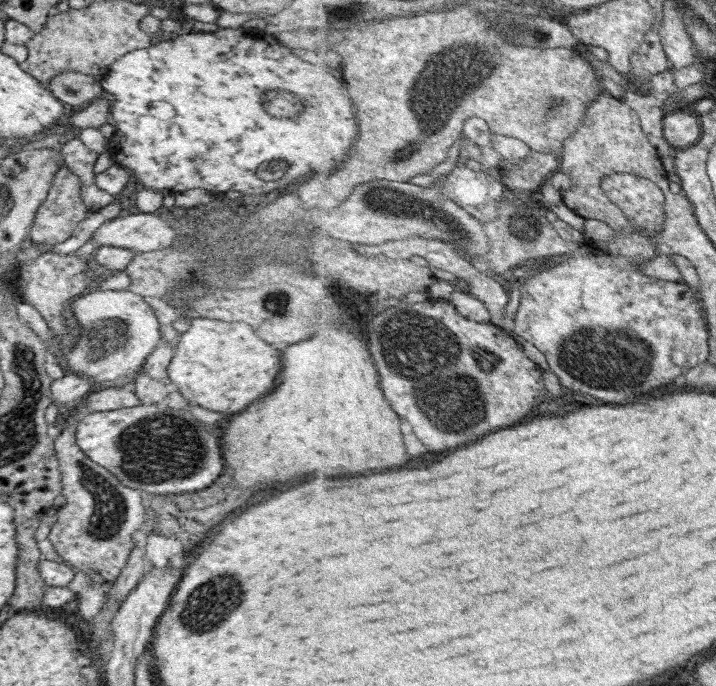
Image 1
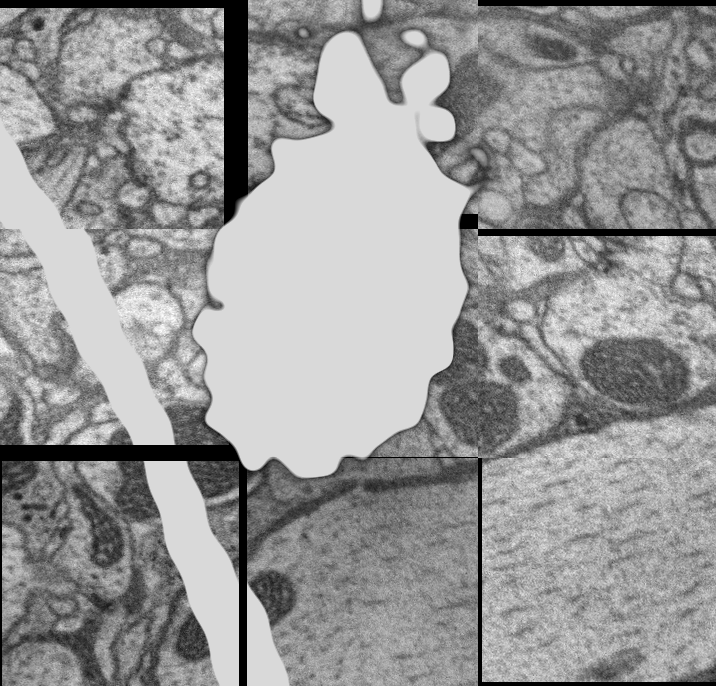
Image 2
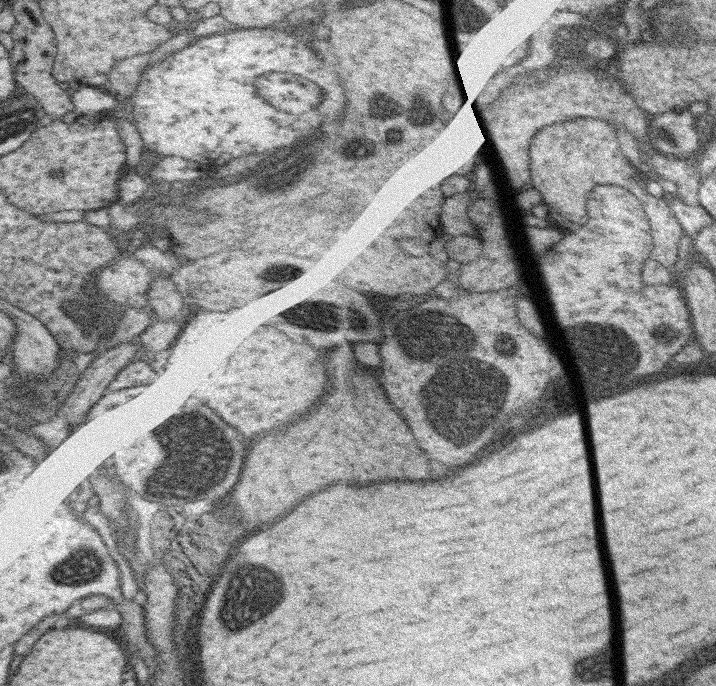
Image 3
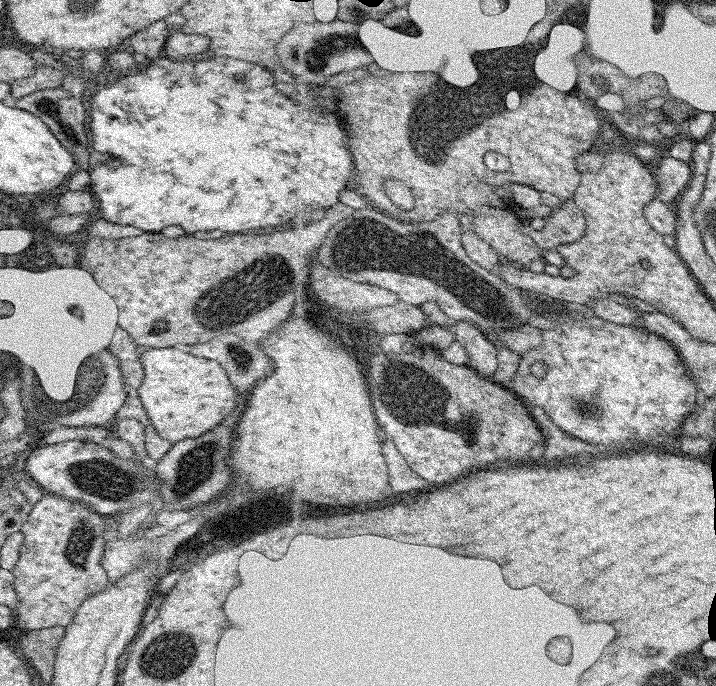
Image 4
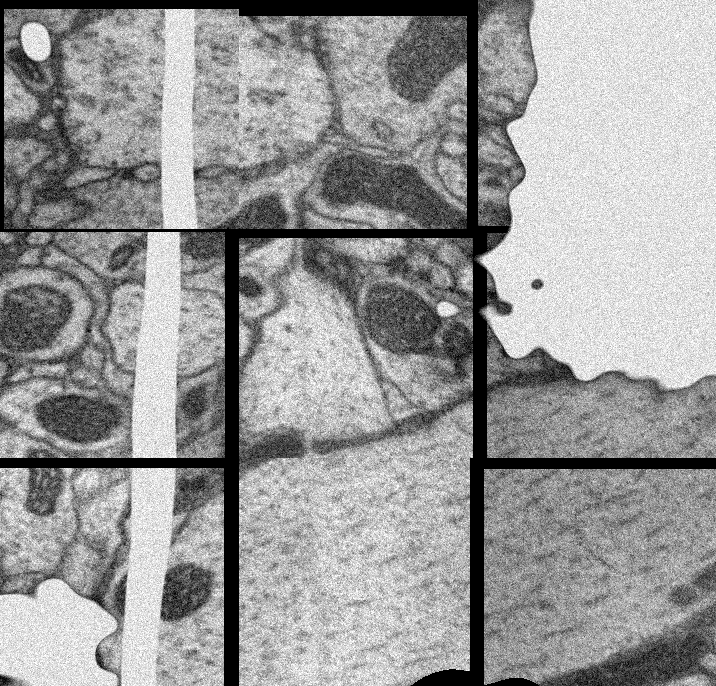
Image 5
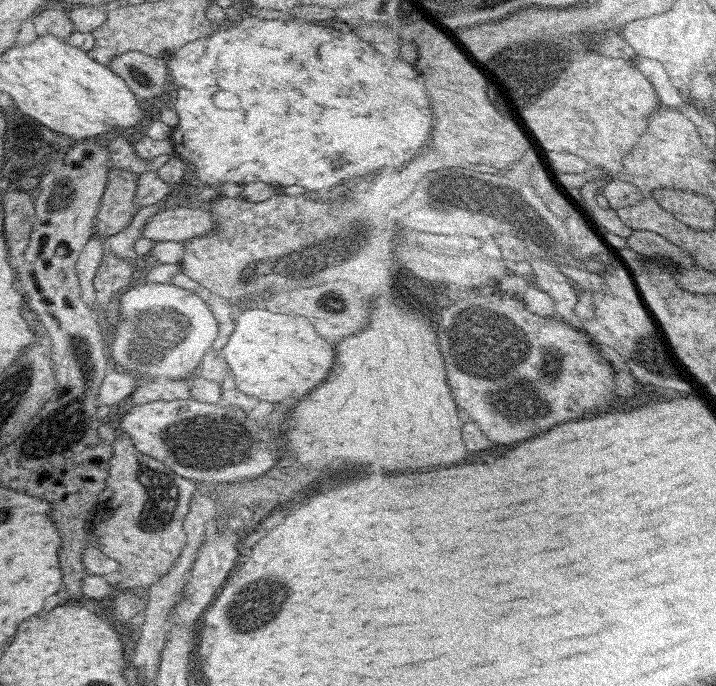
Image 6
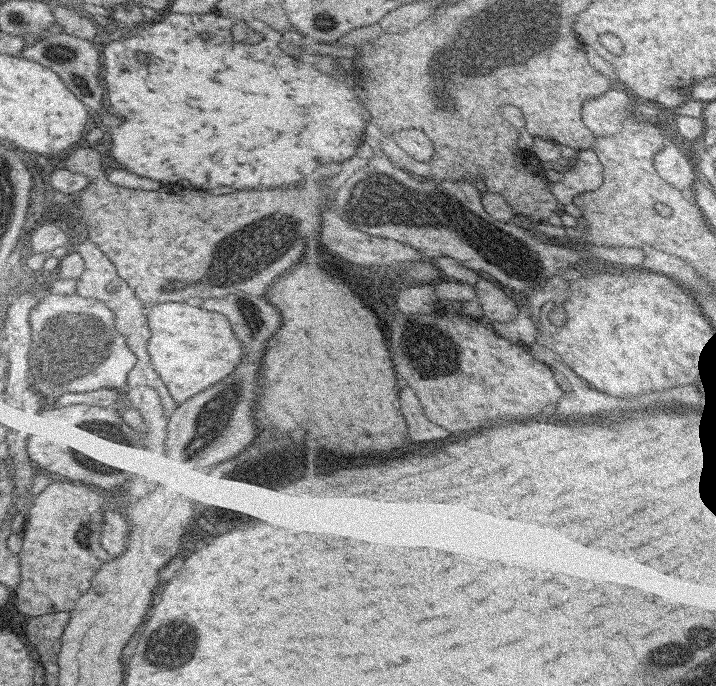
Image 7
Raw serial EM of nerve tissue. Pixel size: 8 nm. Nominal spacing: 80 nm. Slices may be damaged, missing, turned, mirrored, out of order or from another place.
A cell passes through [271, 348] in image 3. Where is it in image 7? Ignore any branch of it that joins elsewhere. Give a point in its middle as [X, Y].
[191, 351]

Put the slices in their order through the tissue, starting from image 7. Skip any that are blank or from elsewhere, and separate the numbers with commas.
7, 4, 5, 6, 1, 2, 3

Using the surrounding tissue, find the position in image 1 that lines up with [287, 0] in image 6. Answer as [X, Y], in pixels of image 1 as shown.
[218, 11]

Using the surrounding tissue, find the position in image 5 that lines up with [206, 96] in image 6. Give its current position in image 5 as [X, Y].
[92, 80]

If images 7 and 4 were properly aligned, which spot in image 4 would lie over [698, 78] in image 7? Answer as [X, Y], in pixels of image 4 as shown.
[692, 119]

